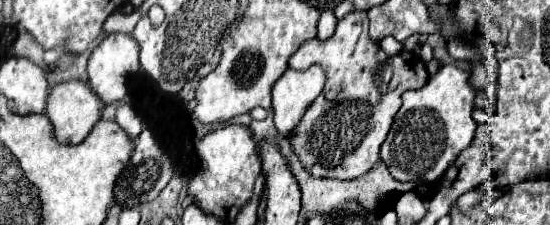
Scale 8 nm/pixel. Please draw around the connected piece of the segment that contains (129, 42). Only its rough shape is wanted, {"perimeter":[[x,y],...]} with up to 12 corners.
{"perimeter":[[107,34],[91,52],[87,74],[103,104],[127,94],[139,70],[131,34]]}

